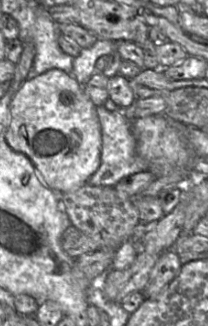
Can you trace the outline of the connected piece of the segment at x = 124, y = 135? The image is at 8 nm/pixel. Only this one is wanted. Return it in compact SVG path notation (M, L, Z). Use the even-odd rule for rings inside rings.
M105 105L98 106L97 113L102 133L101 163L87 183L93 186L114 187L124 177L148 171L148 163L136 152L132 120L121 116L119 109L114 112L107 110Z

